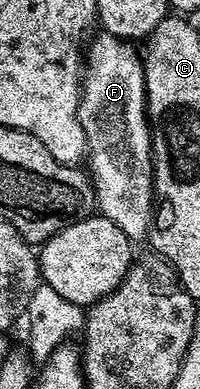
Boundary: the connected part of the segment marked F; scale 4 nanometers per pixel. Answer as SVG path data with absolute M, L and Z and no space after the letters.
M100 31L96 37L96 42L92 45L92 58L86 61L86 76L82 81L82 96L80 98L80 122L84 128L86 135L86 143L88 144L88 152L86 154L87 164L92 164L90 168L91 176L94 178L94 188L96 191L96 203L99 212L106 219L110 219L115 225L122 230L127 237L133 242L139 243L140 240L149 236L150 230L154 225L154 166L152 164L152 126L148 119L148 92L146 91L146 83L144 82L144 62L141 54L136 54L135 44L129 43L123 37L115 37L114 35Z

